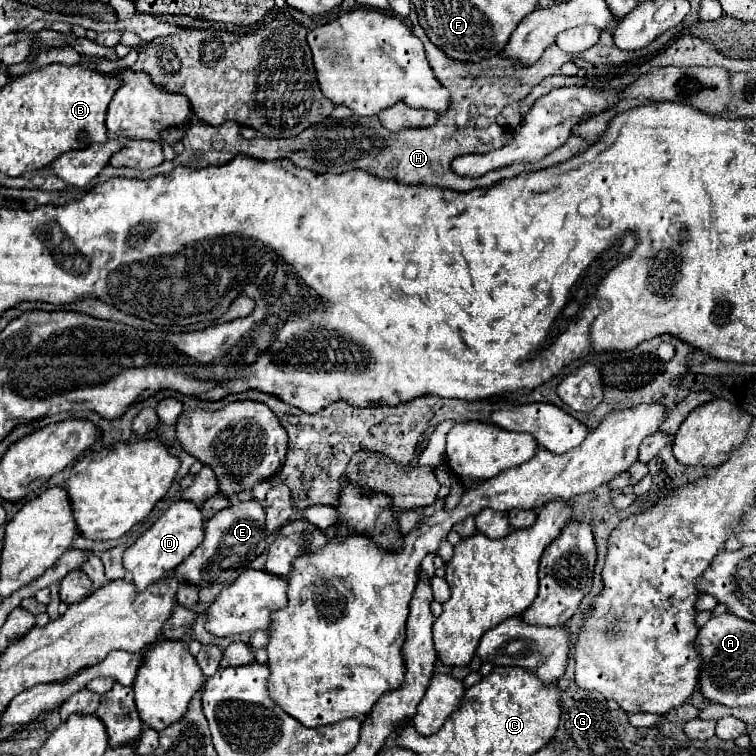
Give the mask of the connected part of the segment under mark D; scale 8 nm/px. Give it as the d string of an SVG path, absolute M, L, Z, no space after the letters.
M173 502L169 510L149 528L145 530L135 544L131 544L123 552L123 566L131 574L133 584L139 590L145 590L151 582L157 582L171 574L203 540L203 516L201 510L193 502Z

